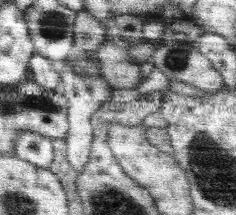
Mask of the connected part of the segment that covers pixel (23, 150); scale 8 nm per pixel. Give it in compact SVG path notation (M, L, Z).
M24 130L16 144L18 156L37 166L50 168L56 158L54 140L40 132Z

